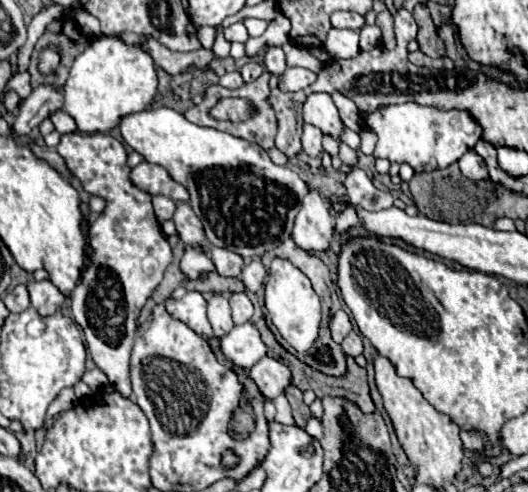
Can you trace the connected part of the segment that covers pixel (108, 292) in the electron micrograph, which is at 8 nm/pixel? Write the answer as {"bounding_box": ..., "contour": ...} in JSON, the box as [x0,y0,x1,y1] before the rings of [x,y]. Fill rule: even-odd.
{"bounding_box":[57,134,171,398],"contour":[[[61,134],[57,152],[65,158],[73,176],[81,180],[83,188],[107,202],[99,220],[89,228],[91,256],[81,282],[73,290],[71,310],[83,330],[83,340],[95,366],[105,372],[115,390],[129,398],[129,356],[135,342],[137,318],[147,298],[163,280],[163,272],[171,262],[171,246],[155,218],[151,196],[129,180],[131,168],[127,166],[127,154],[119,140],[111,134]],[[149,260],[153,266],[147,264]]]}

